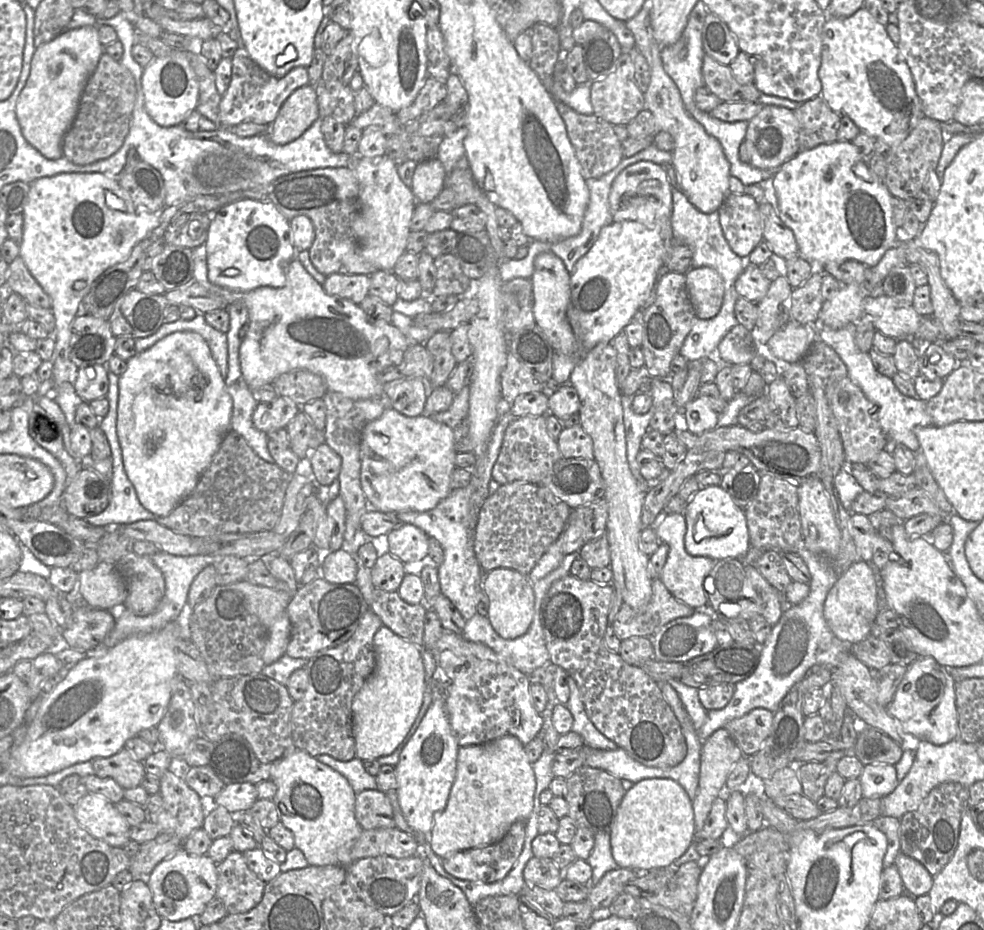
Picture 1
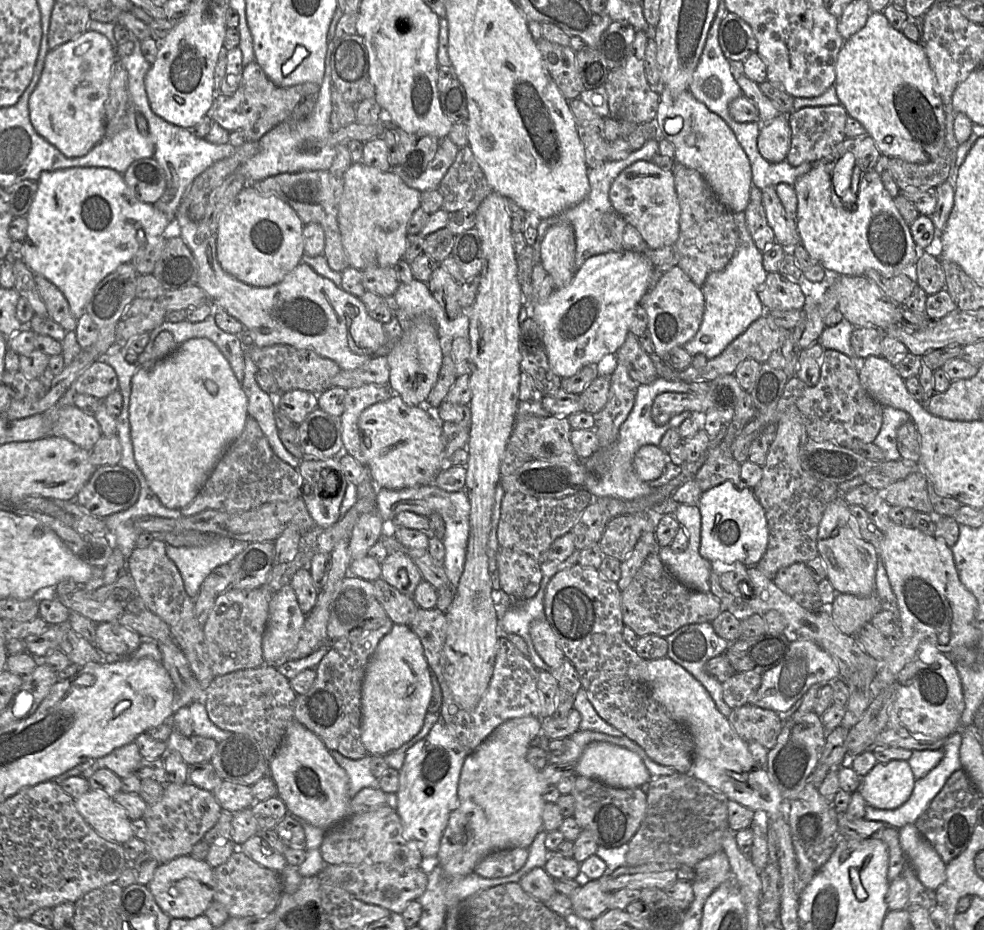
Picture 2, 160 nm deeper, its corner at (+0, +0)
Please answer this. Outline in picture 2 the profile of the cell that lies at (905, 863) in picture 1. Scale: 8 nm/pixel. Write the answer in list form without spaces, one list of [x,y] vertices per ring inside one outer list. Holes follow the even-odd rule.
[[[914,823],[899,829],[900,846],[920,882],[936,890],[946,879],[946,864]]]

